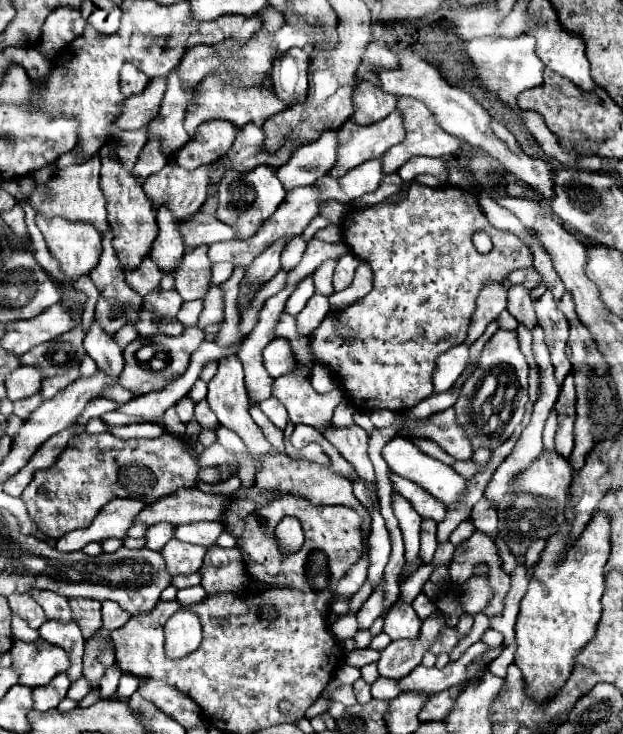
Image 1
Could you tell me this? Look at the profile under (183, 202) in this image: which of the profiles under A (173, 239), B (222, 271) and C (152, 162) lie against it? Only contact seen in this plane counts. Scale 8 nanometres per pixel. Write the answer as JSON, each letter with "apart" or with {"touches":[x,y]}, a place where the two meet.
{"A":{"touches":[169,210]},"B":"apart","C":{"touches":[156,171]}}

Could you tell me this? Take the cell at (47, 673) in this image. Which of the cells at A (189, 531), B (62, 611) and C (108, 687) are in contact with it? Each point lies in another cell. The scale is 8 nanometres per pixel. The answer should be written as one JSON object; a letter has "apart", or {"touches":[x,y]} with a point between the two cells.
{"A":"apart","B":"apart","C":"apart"}

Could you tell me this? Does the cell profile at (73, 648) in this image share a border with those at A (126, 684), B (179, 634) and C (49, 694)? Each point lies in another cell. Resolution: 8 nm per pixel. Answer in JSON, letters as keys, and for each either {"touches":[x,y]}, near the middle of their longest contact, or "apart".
{"A":"apart","B":"apart","C":{"touches":[68,676]}}

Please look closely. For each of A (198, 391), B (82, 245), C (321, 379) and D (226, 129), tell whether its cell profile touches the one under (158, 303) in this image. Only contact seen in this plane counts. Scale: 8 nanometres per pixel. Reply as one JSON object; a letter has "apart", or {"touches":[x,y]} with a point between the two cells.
{"A":"apart","B":"apart","C":"apart","D":"apart"}

